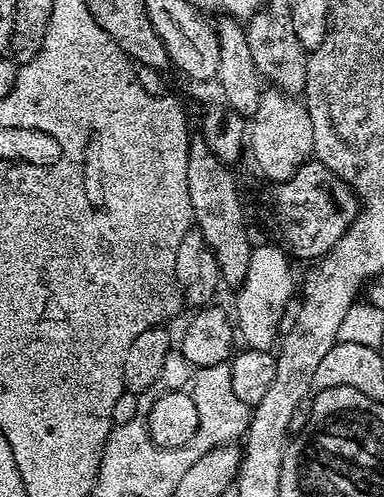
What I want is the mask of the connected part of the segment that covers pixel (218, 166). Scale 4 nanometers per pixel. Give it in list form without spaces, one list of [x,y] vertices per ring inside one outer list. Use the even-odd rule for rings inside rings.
[[[201,135],[190,138],[188,151],[188,199],[194,212],[193,224],[202,232],[205,248],[216,255],[220,275],[225,284],[241,286],[248,275],[252,240],[246,230],[246,209],[238,194],[238,185],[229,173],[227,162],[221,161]]]

